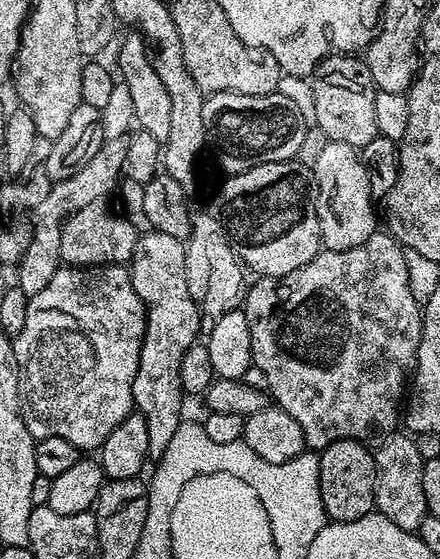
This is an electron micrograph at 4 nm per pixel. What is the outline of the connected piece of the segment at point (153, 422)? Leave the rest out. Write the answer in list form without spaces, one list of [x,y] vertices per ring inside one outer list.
[[[149,229],[136,239],[130,269],[134,292],[144,305],[146,332],[142,340],[142,352],[138,360],[138,372],[132,385],[132,404],[135,413],[146,420],[150,436],[148,457],[158,460],[170,444],[174,432],[178,432],[184,414],[186,395],[182,388],[180,369],[182,356],[197,345],[200,334],[201,307],[190,296],[186,278],[185,243],[165,232]]]

